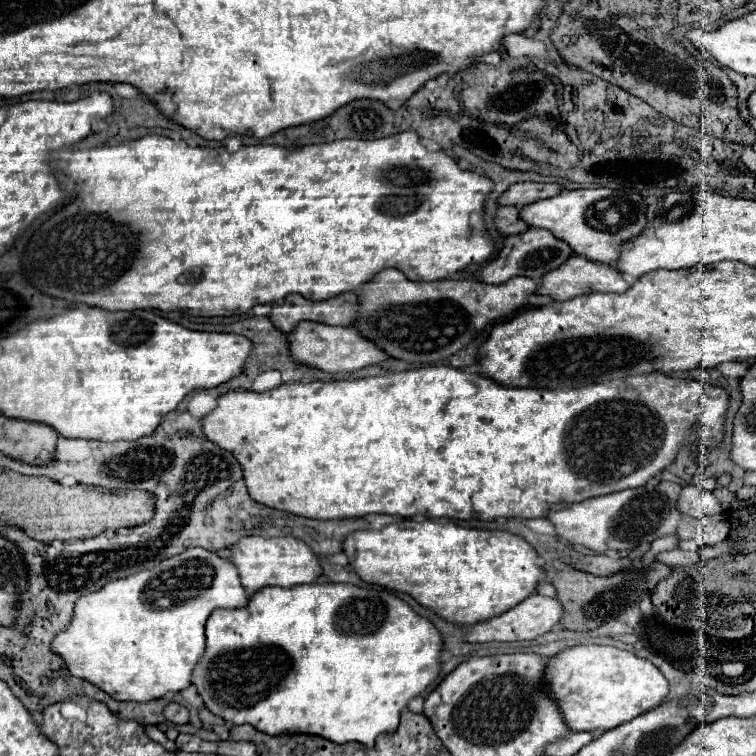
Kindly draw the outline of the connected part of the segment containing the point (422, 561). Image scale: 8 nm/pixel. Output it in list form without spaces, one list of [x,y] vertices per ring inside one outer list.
[[[446,518],[405,519],[383,530],[357,530],[345,538],[343,550],[365,582],[407,592],[419,604],[461,626],[473,626],[515,608],[547,580],[537,564],[539,554],[525,538],[457,526]]]

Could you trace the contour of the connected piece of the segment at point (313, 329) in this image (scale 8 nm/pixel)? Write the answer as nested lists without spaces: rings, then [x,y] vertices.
[[[301,322],[289,334],[289,342],[295,362],[309,364],[323,372],[355,372],[371,364],[381,364],[383,360],[389,358],[383,350],[379,350],[377,344],[371,344],[371,340],[367,340],[353,326],[343,328],[343,326],[329,326],[323,322]]]

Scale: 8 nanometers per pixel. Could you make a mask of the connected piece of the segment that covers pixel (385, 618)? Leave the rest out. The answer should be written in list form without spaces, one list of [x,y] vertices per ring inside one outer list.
[[[301,584],[301,586],[291,586],[291,588],[279,588],[279,586],[269,586],[259,590],[257,594],[251,596],[249,604],[239,610],[215,610],[209,620],[207,620],[207,650],[203,662],[193,672],[193,684],[197,686],[197,692],[201,694],[205,706],[225,718],[227,722],[233,724],[251,724],[261,732],[267,734],[317,734],[323,736],[331,742],[345,744],[345,742],[361,742],[363,746],[373,746],[375,740],[381,734],[395,732],[399,726],[401,712],[407,708],[407,704],[423,694],[427,686],[439,676],[441,672],[441,662],[439,656],[443,652],[443,638],[441,632],[435,628],[435,624],[403,602],[399,596],[387,592],[387,590],[377,590],[377,588],[359,588],[353,584]]]

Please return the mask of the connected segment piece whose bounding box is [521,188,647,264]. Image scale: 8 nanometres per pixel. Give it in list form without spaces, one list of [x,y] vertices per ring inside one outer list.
[[[589,188],[589,190],[563,190],[561,194],[547,198],[547,200],[539,200],[535,204],[529,204],[521,210],[523,220],[533,226],[533,228],[547,228],[551,230],[557,238],[567,240],[569,246],[577,252],[577,254],[585,254],[589,260],[597,260],[603,264],[613,264],[615,260],[619,260],[619,248],[623,242],[639,236],[647,224],[645,212],[647,212],[647,204],[641,200],[641,220],[633,220],[629,226],[619,228],[617,232],[599,232],[595,228],[591,228],[587,224],[585,212],[599,200],[603,198],[611,198],[617,190],[609,190],[609,188]]]

